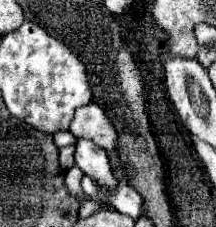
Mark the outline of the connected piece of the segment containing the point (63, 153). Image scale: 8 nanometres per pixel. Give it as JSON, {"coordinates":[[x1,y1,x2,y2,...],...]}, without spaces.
{"coordinates":[[61,147,59,149,59,165,63,171,67,171,71,165,75,165,75,159,73,159,73,147]]}

